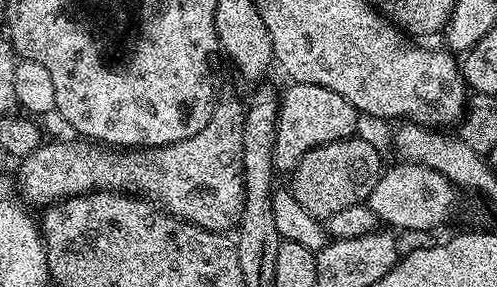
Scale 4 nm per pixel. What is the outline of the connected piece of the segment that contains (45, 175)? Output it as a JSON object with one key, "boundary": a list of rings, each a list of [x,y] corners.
{"boundary":[[[234,93],[219,97],[210,122],[189,140],[167,144],[161,148],[143,150],[113,150],[108,146],[93,146],[80,138],[64,140],[61,144],[41,143],[34,154],[23,157],[20,168],[20,192],[25,205],[47,206],[71,196],[85,196],[88,192],[123,192],[152,201],[170,216],[185,224],[196,224],[211,232],[227,229],[227,224],[239,221],[244,209],[244,167],[242,166],[242,130],[246,104]]]}

